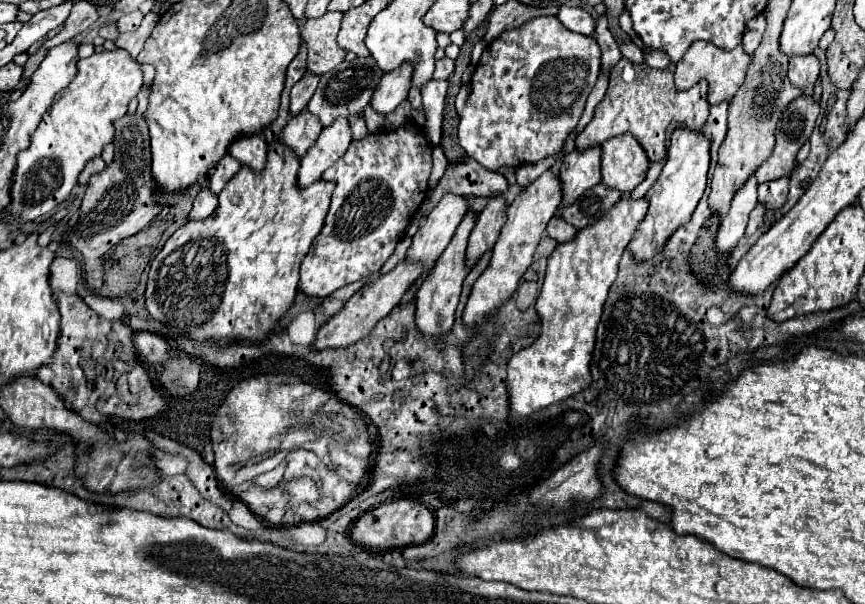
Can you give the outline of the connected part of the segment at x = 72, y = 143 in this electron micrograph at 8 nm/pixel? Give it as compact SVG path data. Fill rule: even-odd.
M149 12L137 30L119 35L115 44L118 48L126 50L95 52L93 56L79 60L77 76L65 90L61 90L53 98L53 104L43 114L43 120L39 122L37 130L31 136L31 146L19 152L17 156L17 168L13 172L11 182L11 204L1 210L5 218L31 222L53 212L59 204L63 204L69 198L85 164L101 156L103 146L113 142L115 134L113 124L115 120L127 114L127 106L135 96L138 99L136 113L143 115L146 112L155 68L140 64L143 72L141 74L139 64L133 60L136 61L136 56L157 22L158 16L154 12Z

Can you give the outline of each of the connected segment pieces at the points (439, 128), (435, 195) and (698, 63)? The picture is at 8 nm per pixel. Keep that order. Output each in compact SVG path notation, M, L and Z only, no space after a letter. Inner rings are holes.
M431 80L421 88L423 96L423 110L425 110L425 136L431 146L441 144L443 134L443 110L445 110L445 94L447 94L447 80Z
M467 158L463 164L449 164L445 176L439 180L437 188L429 190L425 202L421 204L419 212L413 216L415 222L421 222L425 216L429 216L429 212L433 210L433 206L443 198L443 194L451 192L451 194L459 194L459 196L497 196L509 190L509 182L505 180L503 174L499 172L491 172L485 170L481 164L477 164L475 160Z
M695 42L685 52L683 60L679 60L679 64L677 64L677 70L675 70L675 88L677 90L689 90L701 78L705 78L709 82L709 92L707 92L709 104L729 102L735 96L737 88L743 84L749 62L751 62L751 56L745 54L745 50L743 50L741 44L735 50L723 52L721 48L717 48L717 46L709 44L709 42Z

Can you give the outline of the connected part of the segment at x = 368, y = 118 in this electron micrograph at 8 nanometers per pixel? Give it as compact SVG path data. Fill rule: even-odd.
M367 106L367 108L365 108L363 116L365 116L365 122L367 122L367 130L369 130L369 132L379 132L379 130L383 128L385 116L377 114L377 112L375 112L371 106Z

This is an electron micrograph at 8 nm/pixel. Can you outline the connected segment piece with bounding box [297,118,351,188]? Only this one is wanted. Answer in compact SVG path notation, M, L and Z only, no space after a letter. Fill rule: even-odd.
M345 118L335 120L331 126L323 128L317 142L301 158L301 168L297 174L297 186L307 188L321 178L321 174L331 168L345 152L351 142L349 122Z

